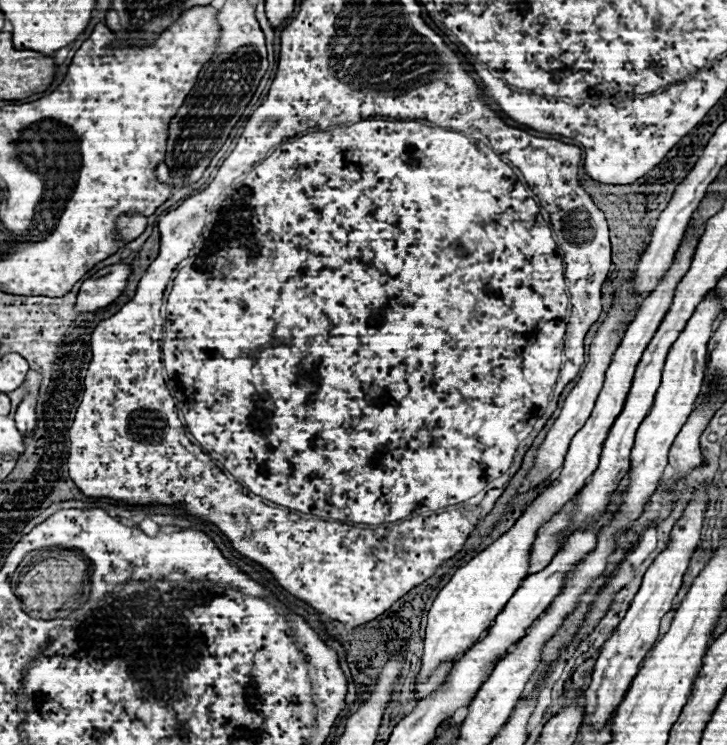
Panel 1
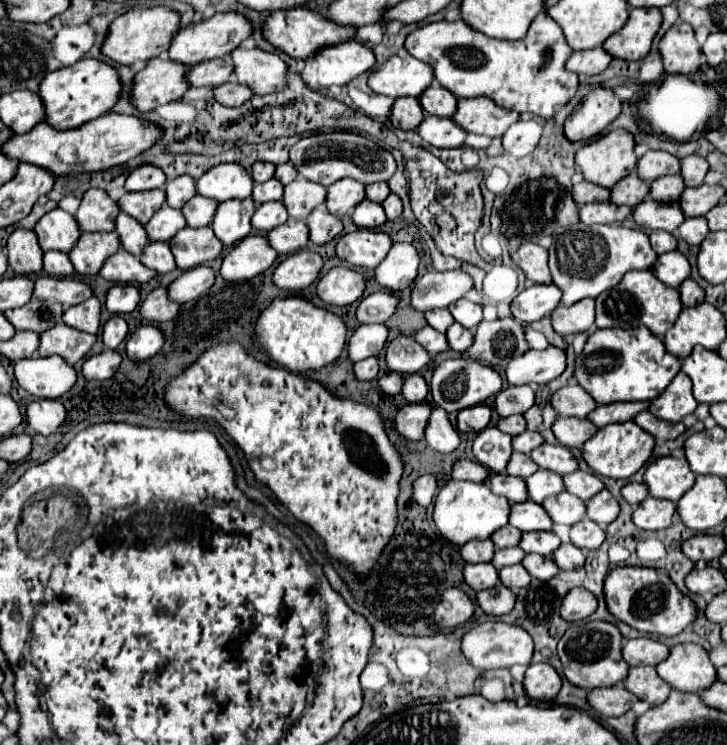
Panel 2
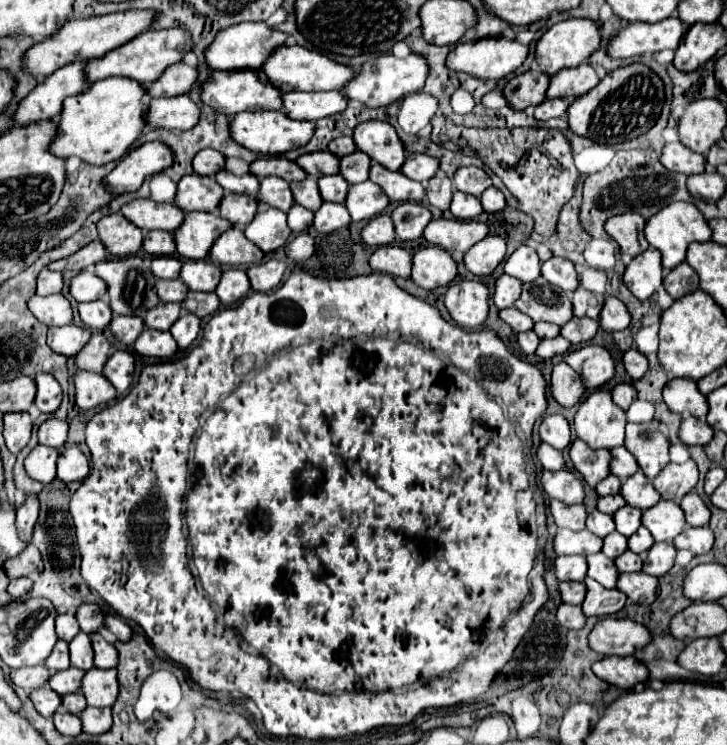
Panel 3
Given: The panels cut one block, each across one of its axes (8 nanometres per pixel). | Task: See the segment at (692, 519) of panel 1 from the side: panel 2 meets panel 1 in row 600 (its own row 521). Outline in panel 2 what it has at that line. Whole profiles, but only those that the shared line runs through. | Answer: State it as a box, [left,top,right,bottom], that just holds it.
[632,498,676,530]

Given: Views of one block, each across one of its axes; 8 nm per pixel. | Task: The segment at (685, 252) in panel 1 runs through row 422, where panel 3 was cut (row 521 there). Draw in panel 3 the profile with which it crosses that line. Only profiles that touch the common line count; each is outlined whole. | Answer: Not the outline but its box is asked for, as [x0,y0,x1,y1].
[586,510,614,538]

